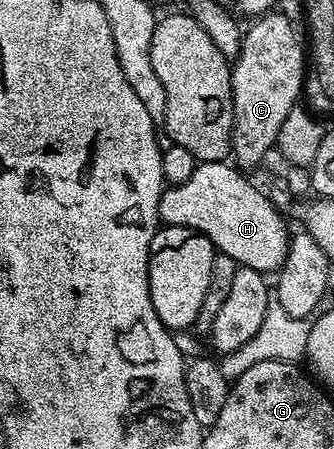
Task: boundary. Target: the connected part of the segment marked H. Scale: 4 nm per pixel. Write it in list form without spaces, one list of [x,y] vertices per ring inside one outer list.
[[[226,160],[199,162],[188,180],[163,189],[158,217],[162,226],[192,228],[206,234],[217,253],[232,256],[239,266],[277,272],[281,270],[290,247],[286,222],[278,215],[281,214],[279,207],[245,177],[249,178],[237,165]]]

